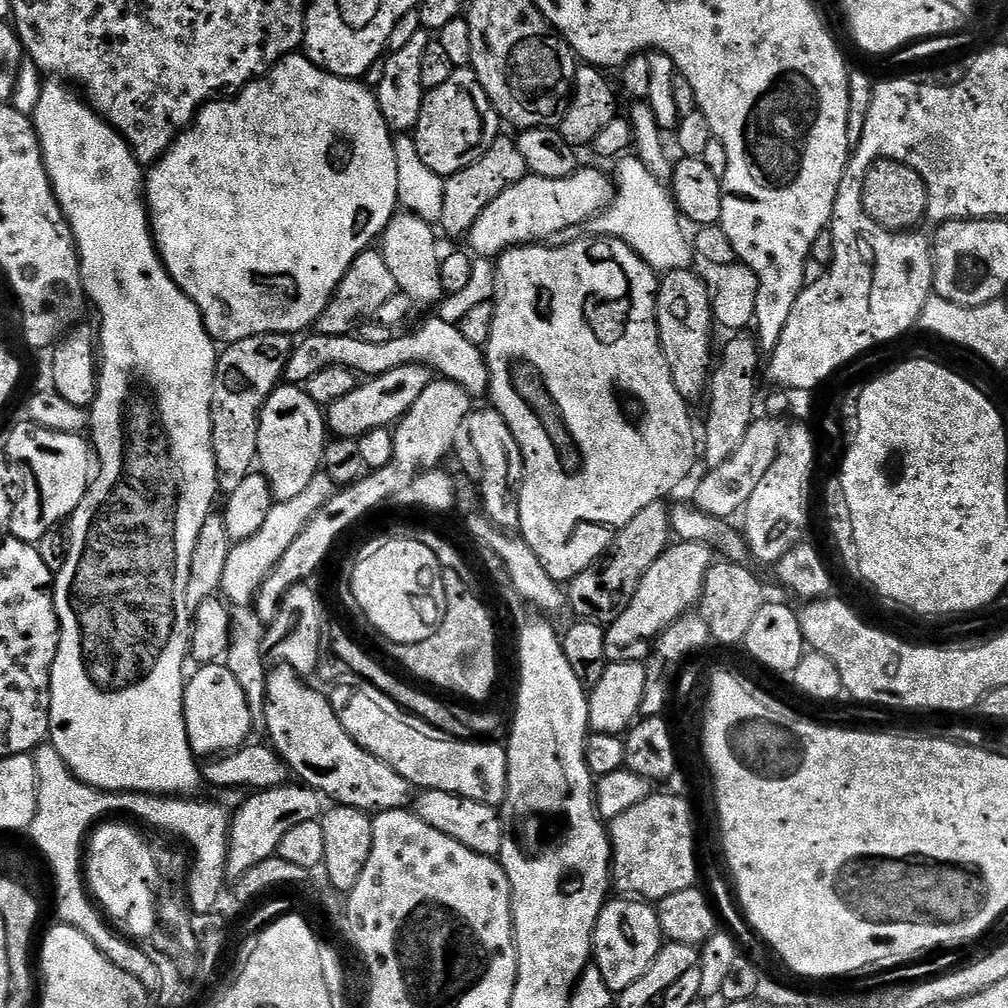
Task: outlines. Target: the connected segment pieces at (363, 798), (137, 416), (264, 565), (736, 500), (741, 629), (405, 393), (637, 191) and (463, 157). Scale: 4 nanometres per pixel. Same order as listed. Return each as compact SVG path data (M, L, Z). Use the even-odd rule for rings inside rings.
M277 664L268 672L267 704L264 710L268 728L266 736L271 747L276 749L276 753L288 765L291 775L297 781L313 788L315 792L319 792L321 797L328 799L329 796L332 802L346 808L357 808L369 814L404 808L410 800L410 786L406 778L390 770L386 762L374 758L374 754L362 750L362 746L358 746L358 742L354 742L354 738L350 738L350 734L342 730L342 722L338 722L338 714L334 714L331 699L325 693L323 696L322 693L315 692L308 683L305 677L299 676L294 669L285 664Z
M52 78L41 87L40 97L36 111L30 117L32 124L36 127L36 137L40 140L40 153L44 155L44 168L48 171L48 177L52 183L54 194L60 203L60 209L64 211L64 217L72 231L72 237L76 239L76 253L80 255L80 277L84 283L84 295L89 301L96 303L100 311L100 328L98 326L98 379L96 381L96 398L91 404L91 425L90 443L94 449L95 459L98 461L98 471L88 487L88 492L77 506L70 517L70 535L68 538L68 553L66 554L66 566L55 573L54 595L56 598L56 613L60 619L60 645L58 654L52 663L52 693L50 694L50 710L48 711L48 736L50 743L56 747L58 754L62 754L62 762L66 762L69 770L78 777L81 782L88 784L91 788L98 788L102 792L143 792L153 796L179 796L181 798L192 798L202 788L202 768L197 757L192 751L188 735L186 734L186 722L184 721L184 686L186 683L186 671L184 672L184 659L187 661L190 656L190 637L192 635L192 617L186 606L186 582L190 582L190 558L194 558L194 542L198 542L198 533L202 531L202 522L206 522L208 516L213 515L212 503L218 497L218 485L216 483L216 459L214 458L214 446L212 445L212 387L214 386L214 374L216 373L216 358L218 355L217 341L206 330L202 314L198 306L176 283L172 280L171 274L164 268L160 260L160 254L156 251L156 241L152 238L152 225L148 219L148 205L144 199L144 180L142 179L142 165L136 160L132 148L118 135L107 122L98 115L91 104L82 99L81 93L75 87Z
M323 474L316 476L314 482L310 482L310 486L306 486L306 490L302 490L302 494L290 498L290 502L273 503L270 514L266 514L266 522L262 522L262 526L258 529L258 534L254 534L254 538L237 540L233 543L230 558L226 558L226 570L222 574L220 583L220 592L229 605L247 608L253 603L262 582L276 569L282 554L286 554L286 550L290 550L294 538L298 538L298 534L302 534L302 530L308 525L310 518L314 518L314 514L318 514L318 510L322 510L322 506L328 501L333 488L330 477Z
M780 418L753 419L750 430L746 432L746 438L742 440L742 446L730 459L722 462L722 466L705 471L705 476L696 488L695 507L702 509L706 514L721 518L732 518L735 512L737 515L747 504L750 494L754 494L758 482L762 482L766 470L774 466L774 458L778 458L780 443L784 441L786 424L783 423L785 421Z
M721 559L719 562L713 562L705 575L704 588L698 601L698 615L706 622L715 643L743 645L746 630L750 630L750 622L754 622L754 614L758 614L758 610L766 603L763 582L746 567L748 566L742 562Z
M423 364L398 366L398 370L390 370L381 376L374 376L357 383L350 394L338 398L338 402L327 405L326 423L333 437L354 440L367 434L370 430L392 428L418 402L422 390L431 384L434 373Z
M625 155L615 164L612 201L600 215L592 217L591 231L598 236L612 236L615 240L626 242L626 246L630 246L630 250L641 256L657 274L692 268L694 244L689 233L688 236L684 233L685 225L671 191L650 174L650 170L646 170L644 163L635 155Z
M471 66L453 68L450 78L442 86L427 89L422 106L422 114L414 129L414 139L422 162L434 170L434 174L450 177L458 170L466 170L501 135L502 121L494 110L482 82L478 82L476 71Z

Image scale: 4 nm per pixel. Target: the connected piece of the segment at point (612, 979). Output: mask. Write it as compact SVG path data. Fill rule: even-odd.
M640 898L609 899L596 919L596 929L592 939L594 967L602 970L602 978L606 978L606 986L614 994L626 990L626 986L634 986L646 970L654 962L662 947L662 933L658 914L651 903Z

